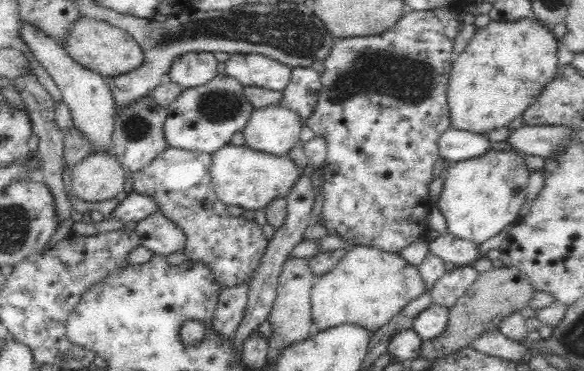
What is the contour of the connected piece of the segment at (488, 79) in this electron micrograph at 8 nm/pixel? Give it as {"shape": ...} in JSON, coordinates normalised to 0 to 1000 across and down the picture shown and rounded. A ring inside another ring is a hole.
{"shape":[[[892,49],[875,59],[841,57],[832,73],[817,78],[796,135],[774,167],[764,243],[772,340],[779,350],[824,364],[854,342],[868,342],[882,318],[894,315],[896,302],[926,259],[961,173],[964,148],[959,116],[943,78],[914,49]]]}

